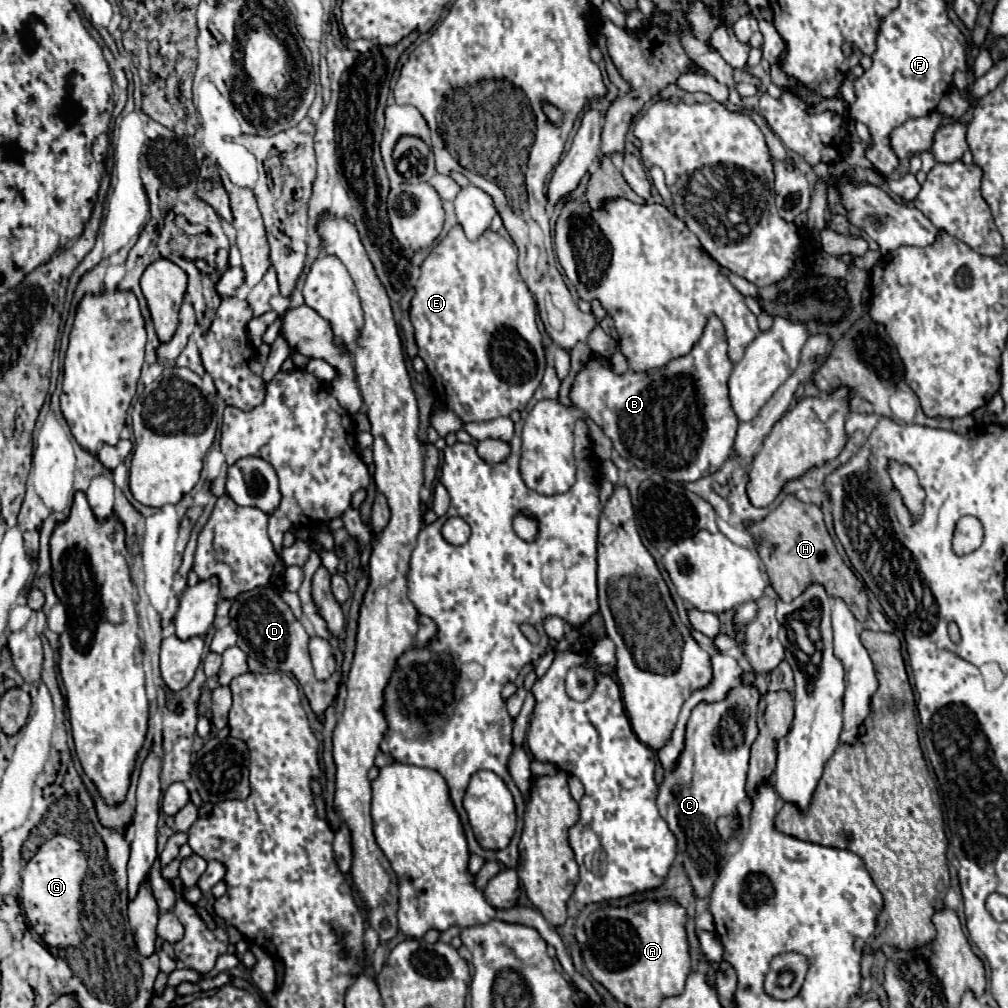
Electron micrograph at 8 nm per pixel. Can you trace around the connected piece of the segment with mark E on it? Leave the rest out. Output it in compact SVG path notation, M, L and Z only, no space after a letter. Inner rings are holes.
M456 225L450 229L450 233L440 239L430 255L424 259L422 263L422 273L420 273L420 279L416 283L416 295L412 299L412 305L410 305L410 321L414 325L414 337L416 337L416 345L418 345L418 355L424 359L428 371L432 373L434 377L434 387L438 389L438 393L446 399L446 407L452 409L456 415L460 415L462 421L492 421L492 419L498 419L498 417L508 417L512 411L524 411L526 403L532 399L536 387L540 385L542 381L542 375L544 375L544 367L546 367L546 361L544 361L544 347L542 347L542 335L536 327L536 303L534 303L534 297L530 293L530 289L526 287L526 281L522 279L522 275L518 273L518 251L514 247L514 243L510 239L504 239L500 237L498 233L494 231L484 231L484 235L476 241L470 241L462 227ZM464 405L470 407L470 413L464 411Z

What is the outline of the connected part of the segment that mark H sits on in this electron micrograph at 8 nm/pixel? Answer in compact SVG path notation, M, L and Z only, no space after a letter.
M788 495L780 507L768 513L768 517L750 527L752 535L760 543L760 559L766 567L770 583L782 601L794 601L810 583L822 583L826 593L840 597L848 603L858 621L868 619L868 595L864 583L852 573L836 551L832 537L826 531L822 511L816 505L806 505L794 495Z

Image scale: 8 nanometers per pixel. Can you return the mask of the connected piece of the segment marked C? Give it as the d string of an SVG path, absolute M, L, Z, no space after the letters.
M746 673L744 685L730 691L724 701L700 703L692 709L686 723L684 749L676 767L664 773L664 779L658 785L658 811L676 835L678 853L682 853L688 881L698 899L712 893L722 869L720 861L726 855L726 843L718 835L716 821L722 815L734 813L738 803L746 799L748 757L750 745L758 735L756 705L760 701L760 693L750 685L750 681L752 673Z

